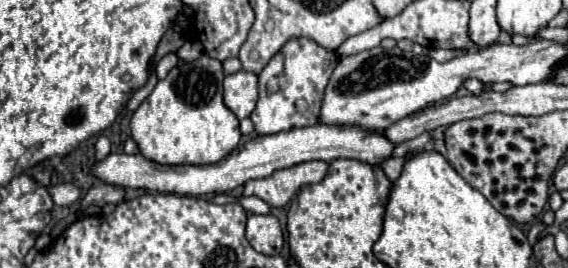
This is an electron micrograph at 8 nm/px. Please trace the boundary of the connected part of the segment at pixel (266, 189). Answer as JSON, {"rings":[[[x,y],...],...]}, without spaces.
{"rings":[[[305,162],[291,168],[277,170],[275,174],[245,182],[243,196],[257,196],[273,208],[283,208],[303,184],[321,182],[327,174],[327,162]]]}

